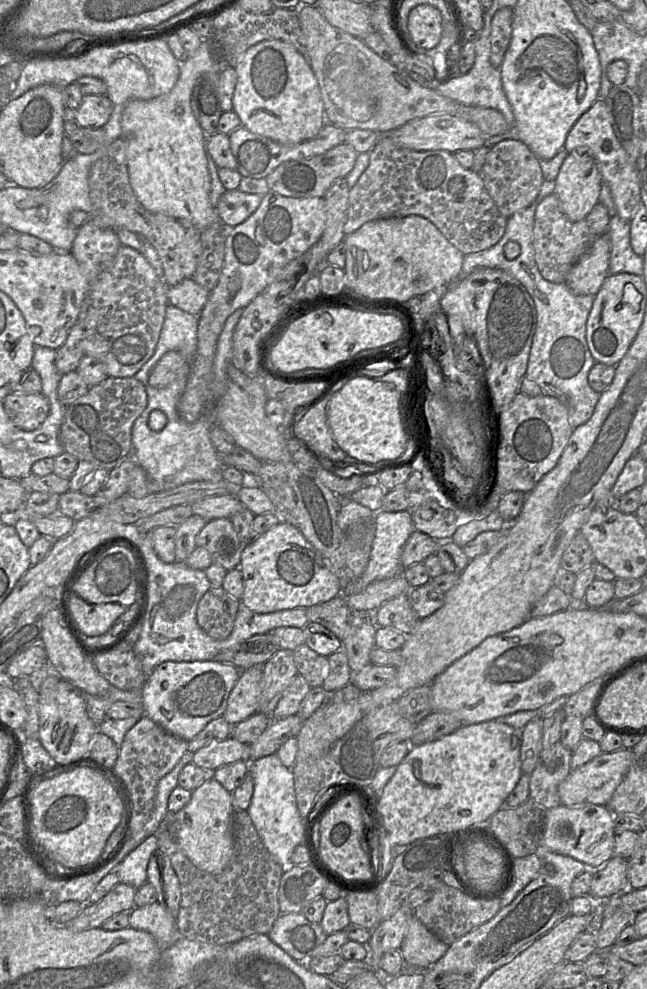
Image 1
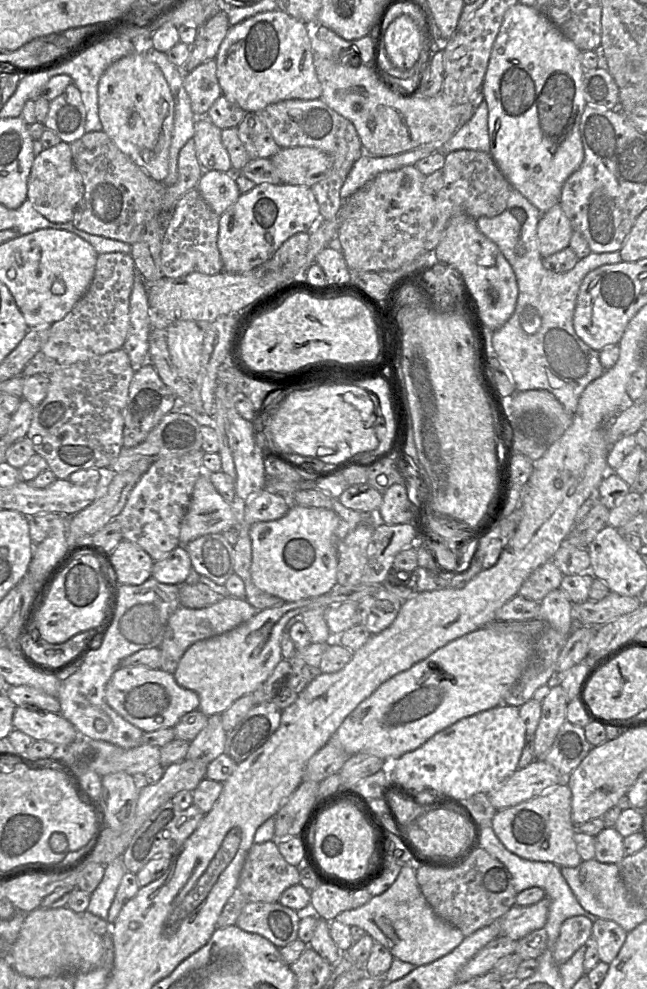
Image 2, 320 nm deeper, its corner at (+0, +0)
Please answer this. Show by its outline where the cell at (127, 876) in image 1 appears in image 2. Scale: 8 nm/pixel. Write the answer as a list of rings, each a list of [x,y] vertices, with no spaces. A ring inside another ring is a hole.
[[[116,859],[105,866],[105,873],[100,884],[90,895],[90,904],[87,909],[90,913],[107,920],[109,909],[125,873],[122,859]]]

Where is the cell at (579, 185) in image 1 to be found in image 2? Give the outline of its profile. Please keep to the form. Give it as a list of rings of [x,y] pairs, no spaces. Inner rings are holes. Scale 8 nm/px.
[[[560,204],[542,213],[538,222],[537,237],[541,257],[550,256],[568,247],[573,228]]]

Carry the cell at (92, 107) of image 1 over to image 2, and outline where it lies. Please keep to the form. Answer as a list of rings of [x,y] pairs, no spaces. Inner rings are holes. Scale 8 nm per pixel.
[[[74,84],[49,102],[43,125],[53,131],[62,142],[71,144],[85,133],[86,109],[81,94]]]

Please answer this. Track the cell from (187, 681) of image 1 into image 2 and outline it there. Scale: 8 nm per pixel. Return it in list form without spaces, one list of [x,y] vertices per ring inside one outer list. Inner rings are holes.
[[[145,666],[118,667],[106,685],[107,704],[126,721],[144,732],[173,728],[180,718],[199,707],[199,697],[177,684],[174,675]]]

